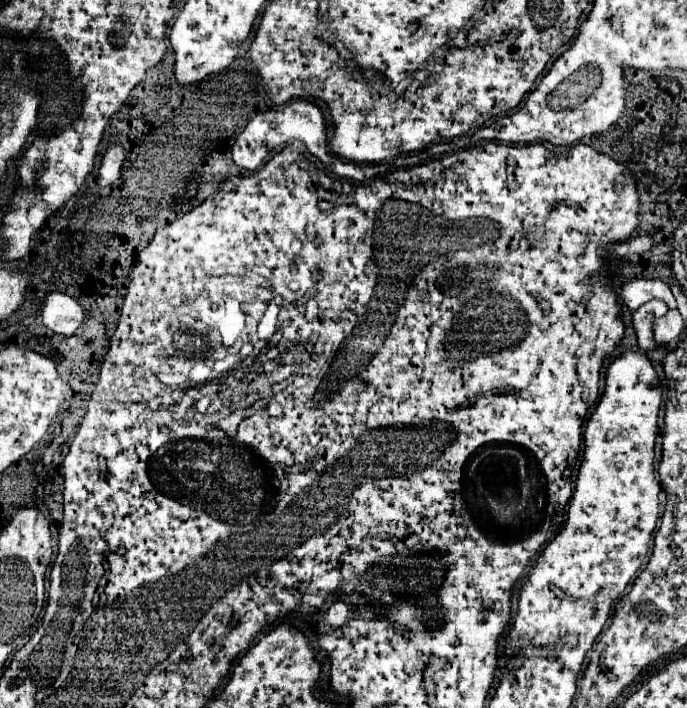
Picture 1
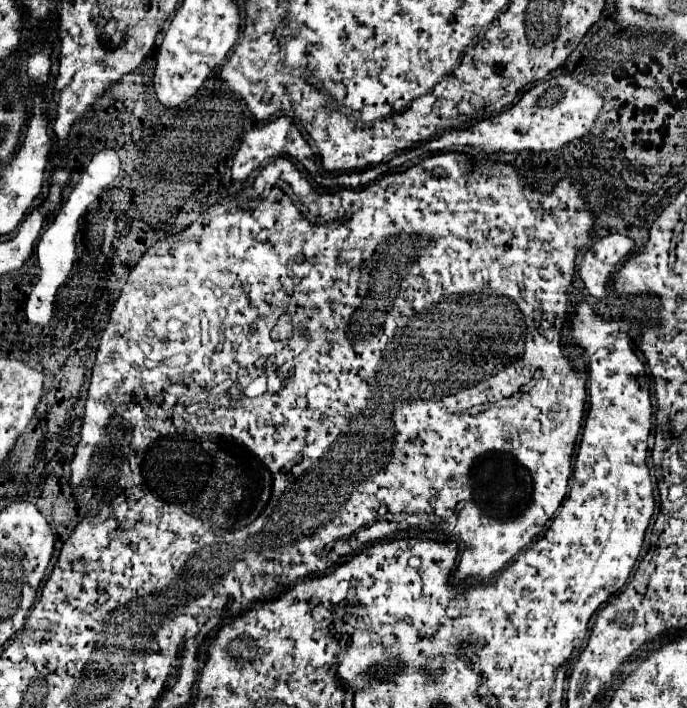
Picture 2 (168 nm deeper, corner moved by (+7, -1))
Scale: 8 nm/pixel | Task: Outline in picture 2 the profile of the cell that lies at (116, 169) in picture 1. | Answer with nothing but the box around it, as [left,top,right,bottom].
[27,149,119,327]

